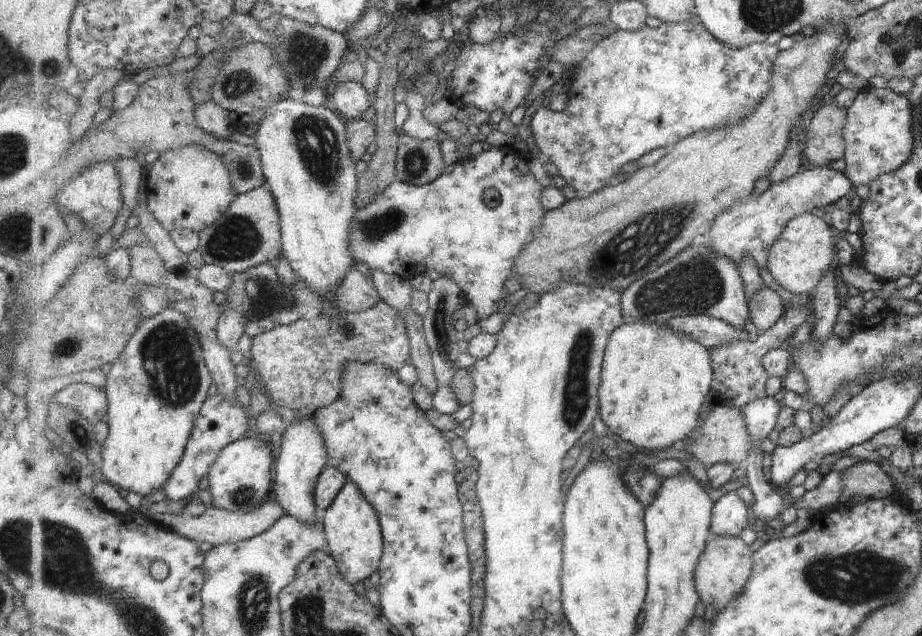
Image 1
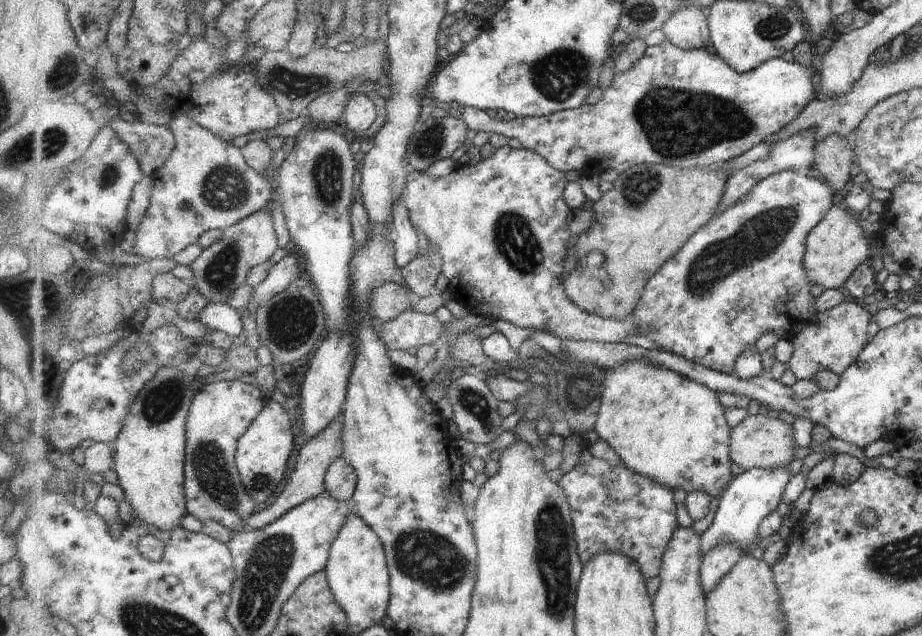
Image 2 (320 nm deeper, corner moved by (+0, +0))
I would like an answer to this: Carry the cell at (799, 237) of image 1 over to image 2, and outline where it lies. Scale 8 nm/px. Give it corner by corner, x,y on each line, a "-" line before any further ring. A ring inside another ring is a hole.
832,205
829,212
825,213
823,220
811,231
809,238
807,239
807,252
804,265
808,277
812,284
819,284
823,289
837,289
839,286
843,286
845,282
852,276
853,272
857,270
861,262
869,256
869,246
861,234
861,228
859,224
843,210
835,208

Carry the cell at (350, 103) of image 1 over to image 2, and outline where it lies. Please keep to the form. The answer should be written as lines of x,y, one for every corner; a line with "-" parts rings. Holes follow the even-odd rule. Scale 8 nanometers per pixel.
369,93
364,95
353,94
342,118
347,128
353,130
359,137
375,124
379,106
380,103

